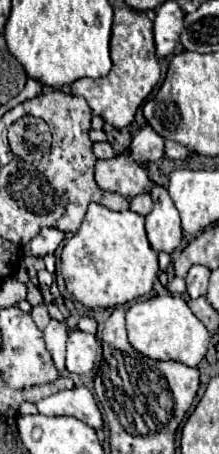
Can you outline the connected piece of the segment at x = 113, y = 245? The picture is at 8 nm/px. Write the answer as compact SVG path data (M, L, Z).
M90 204L86 218L78 232L66 242L62 250L62 276L66 282L68 292L86 308L116 308L128 302L134 302L136 298L148 294L158 280L158 252L152 250L146 230L144 230L144 216L126 210L126 212L114 212L102 204Z

